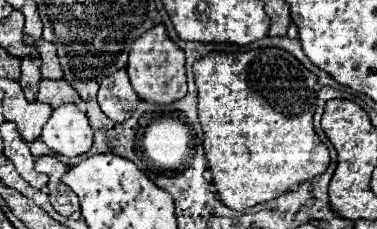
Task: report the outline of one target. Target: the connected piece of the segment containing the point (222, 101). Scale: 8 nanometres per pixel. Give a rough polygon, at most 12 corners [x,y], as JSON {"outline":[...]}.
{"outline":[[280,48],[194,62],[212,182],[246,210],[312,180],[318,78]]}

